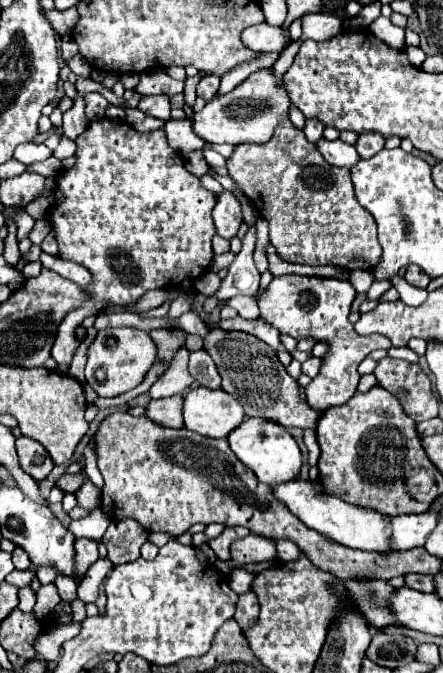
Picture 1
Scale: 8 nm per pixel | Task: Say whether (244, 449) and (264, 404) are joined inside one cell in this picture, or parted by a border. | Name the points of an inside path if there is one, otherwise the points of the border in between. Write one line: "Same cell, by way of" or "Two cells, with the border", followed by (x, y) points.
Two cells, with the border (246, 417), (264, 418), (265, 420), (277, 422), (277, 424), (281, 424), (281, 426), (285, 426), (285, 428), (288, 429)

